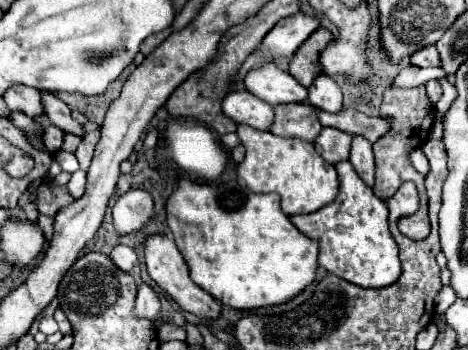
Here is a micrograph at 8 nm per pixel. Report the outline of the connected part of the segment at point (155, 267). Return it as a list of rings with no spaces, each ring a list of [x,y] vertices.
[[[152,234],[146,238],[144,242],[144,258],[146,258],[146,268],[148,268],[148,274],[150,278],[164,290],[168,292],[184,310],[192,312],[192,314],[198,314],[202,318],[214,318],[218,316],[220,312],[220,304],[216,298],[212,298],[208,292],[204,292],[198,284],[192,282],[190,274],[188,274],[188,266],[176,246],[174,240],[170,240],[168,236],[164,234]]]

